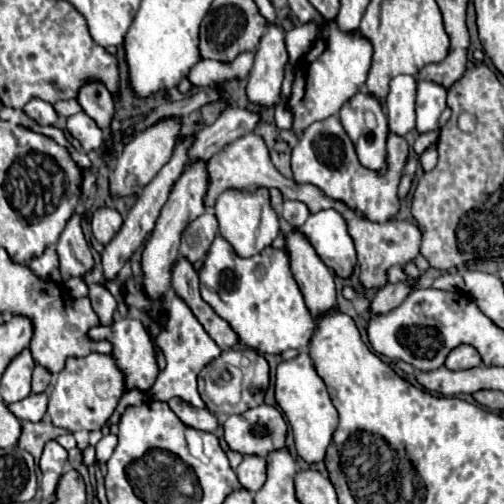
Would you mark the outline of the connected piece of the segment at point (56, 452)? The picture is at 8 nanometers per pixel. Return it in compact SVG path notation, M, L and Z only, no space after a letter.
M57 440L47 442L45 450L43 450L43 456L41 456L41 462L39 462L39 468L43 472L51 470L51 472L63 474L65 464L67 464L67 450Z

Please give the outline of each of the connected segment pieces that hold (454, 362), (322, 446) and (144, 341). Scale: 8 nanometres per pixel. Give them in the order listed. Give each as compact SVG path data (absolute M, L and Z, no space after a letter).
M461 346L461 348L455 348L449 356L447 356L447 362L445 366L453 372L457 370L467 370L467 368L475 368L475 366L481 366L483 360L479 356L479 352L473 348L473 346Z
M301 352L297 358L281 362L277 366L277 384L275 384L275 400L285 412L289 426L295 436L297 454L307 464L317 464L325 458L325 450L331 444L331 436L337 428L337 410L333 408L327 388L317 374L311 358Z
M117 318L113 326L97 326L91 328L87 332L89 340L109 340L113 344L113 358L117 368L121 370L123 378L125 378L125 392L129 390L141 390L141 392L149 392L151 386L157 380L159 374L159 366L155 360L155 350L153 350L153 342L149 342L149 334L145 332L143 324L139 320L129 320L129 318Z

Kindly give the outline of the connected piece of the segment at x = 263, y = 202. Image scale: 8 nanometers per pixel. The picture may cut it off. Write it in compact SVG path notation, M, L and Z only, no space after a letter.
M261 188L261 192L223 192L215 204L215 218L219 222L219 234L233 246L233 250L241 258L255 256L263 248L271 246L281 230L279 216L269 204L267 188Z

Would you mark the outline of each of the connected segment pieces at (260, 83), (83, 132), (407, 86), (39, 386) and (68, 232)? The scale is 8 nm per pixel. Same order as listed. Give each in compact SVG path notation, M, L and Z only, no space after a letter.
M269 26L255 52L255 64L247 82L247 100L259 108L281 104L283 68L287 64L287 50L283 30Z
M85 112L73 114L67 120L67 130L71 132L73 138L77 138L83 146L83 150L89 152L99 152L103 146L103 130L95 124L93 118L89 118Z
M395 76L391 80L391 92L385 100L389 118L389 130L397 136L405 136L415 128L415 92L417 80L413 76Z
M35 366L31 392L33 392L33 394L41 394L41 392L45 392L45 390L49 388L49 384L51 384L51 372L47 372L47 370L41 368L41 366Z
M73 216L67 222L67 228L59 236L59 242L55 246L59 264L61 264L61 276L67 280L71 276L83 278L89 270L95 268L95 260L91 256L91 248L85 242L79 216Z

